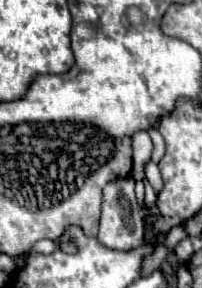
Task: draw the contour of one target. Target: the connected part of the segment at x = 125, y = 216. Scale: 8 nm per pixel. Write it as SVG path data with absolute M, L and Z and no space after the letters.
M133 178L115 180L107 184L107 188L103 190L103 212L101 212L101 226L99 226L97 240L103 246L111 250L119 250L119 252L127 252L127 250L135 250L143 246L145 222L143 222L143 212L135 200L135 180Z

